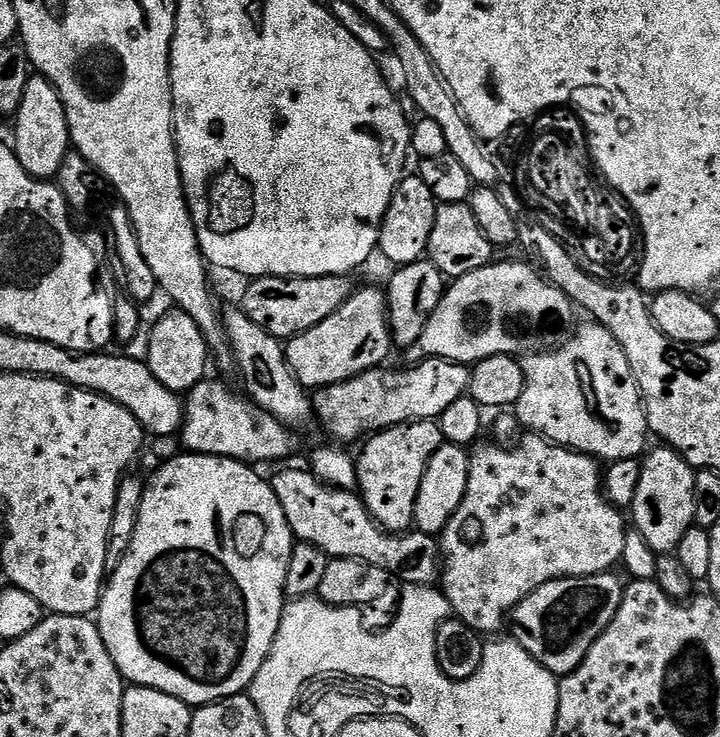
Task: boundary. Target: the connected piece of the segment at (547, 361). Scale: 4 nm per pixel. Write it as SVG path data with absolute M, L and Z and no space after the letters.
M595 322L587 323L581 328L579 325L574 335L560 347L523 357L524 389L522 398L518 398L516 403L514 415L523 427L524 424L528 427L529 433L539 434L553 444L572 448L600 462L643 457L649 447L650 433L648 420L644 416L644 402L640 398L640 387L636 385L630 362L626 362L626 354L610 330Z

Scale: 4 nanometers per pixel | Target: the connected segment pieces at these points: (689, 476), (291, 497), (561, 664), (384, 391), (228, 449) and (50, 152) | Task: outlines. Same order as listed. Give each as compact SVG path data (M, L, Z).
M656 446L643 457L638 478L638 490L630 509L635 531L650 542L657 554L675 553L682 534L694 524L694 478L696 472L673 448Z
M284 468L276 477L271 477L270 483L293 537L299 543L313 544L330 558L354 559L381 567L392 578L400 579L404 586L432 586L441 579L442 557L435 535L419 530L385 532L355 491L337 490L319 480L311 470Z
M599 572L596 576L568 576L565 580L551 580L542 586L538 586L538 590L534 590L519 606L513 608L510 613L510 628L512 624L511 639L518 641L519 644L546 670L550 670L553 676L563 678L570 675L578 666L582 666L582 658L586 658L586 654L590 654L590 646L594 646L594 642L602 634L602 630L606 630L606 626L610 626L610 622L614 622L614 614L618 614L618 606L622 606L622 598L624 597L625 585L620 584L620 580L616 574L612 572Z
M422 360L413 363L412 368L404 368L395 372L389 366L372 368L369 372L358 374L341 384L331 384L325 388L315 389L311 397L312 411L315 419L333 436L333 441L356 440L367 437L377 430L392 428L396 424L407 424L413 420L436 420L442 410L447 410L453 402L458 402L468 392L472 381L472 369L469 365L459 364L453 360Z
M205 378L187 393L184 405L182 444L189 453L202 456L229 456L252 466L263 460L284 460L296 448L296 436L289 425L266 410L239 396L220 380Z
M29 75L26 94L22 94L22 106L18 106L14 123L16 123L14 151L18 162L22 162L24 169L36 180L51 181L59 177L62 162L70 151L70 137L62 98L45 76Z

